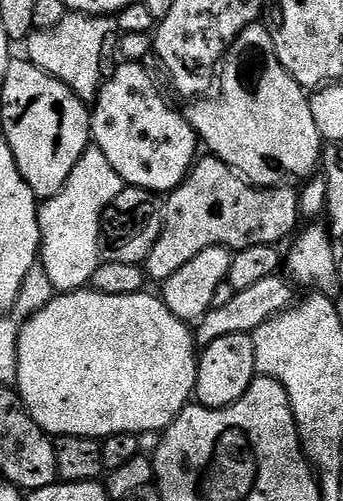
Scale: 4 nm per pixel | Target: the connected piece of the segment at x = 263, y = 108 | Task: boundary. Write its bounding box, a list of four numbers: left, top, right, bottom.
[185,23,325,187]

